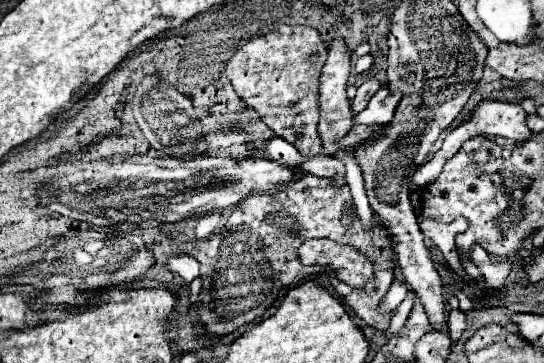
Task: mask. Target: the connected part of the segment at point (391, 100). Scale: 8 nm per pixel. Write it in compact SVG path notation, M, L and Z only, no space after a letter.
M380 89L376 95L372 95L366 109L354 115L354 123L360 123L360 125L388 123L394 115L396 105L398 105L398 95L390 95L390 91Z

